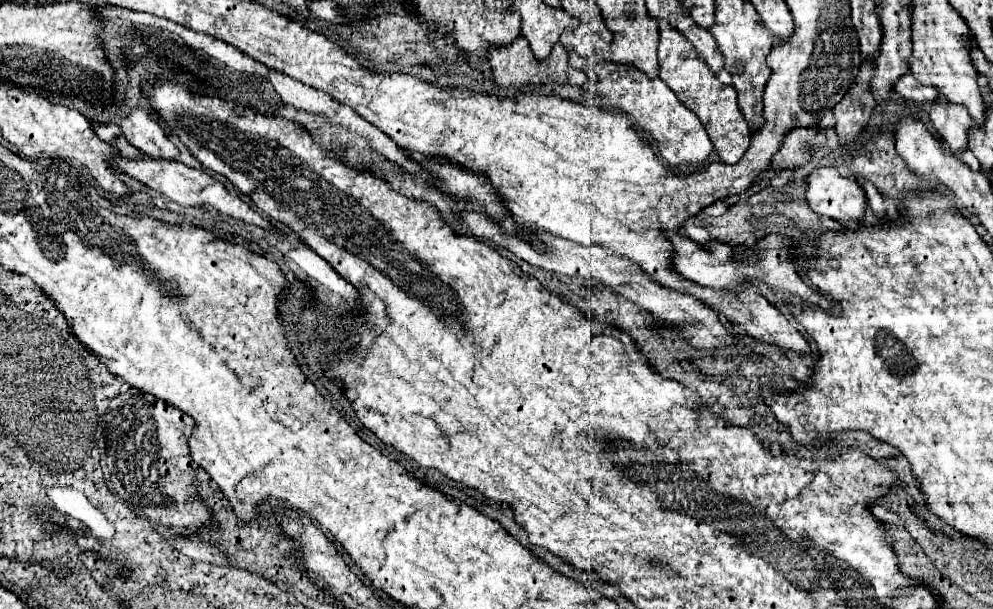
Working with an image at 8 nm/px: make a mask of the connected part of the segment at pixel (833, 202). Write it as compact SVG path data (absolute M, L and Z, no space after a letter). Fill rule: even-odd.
M837 168L813 170L805 178L805 200L809 202L813 212L817 212L821 216L829 216L831 220L837 220L849 228L855 228L857 222L861 222L865 218L865 208L867 208L865 192L861 190L861 186L857 186L857 182L841 176Z

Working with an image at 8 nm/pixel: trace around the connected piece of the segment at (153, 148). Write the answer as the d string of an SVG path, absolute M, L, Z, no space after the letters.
M133 108L129 116L121 118L117 124L123 130L127 142L137 150L145 152L151 158L175 160L177 156L175 144L167 138L165 130L161 130L157 120L153 120L145 110Z

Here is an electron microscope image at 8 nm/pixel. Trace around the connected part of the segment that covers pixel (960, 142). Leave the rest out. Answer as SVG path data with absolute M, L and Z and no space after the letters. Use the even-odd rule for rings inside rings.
M939 96L937 102L931 104L929 118L935 126L935 132L941 136L941 140L949 146L953 154L967 148L967 134L969 128L975 124L973 118L967 114L967 108L951 104L943 96Z

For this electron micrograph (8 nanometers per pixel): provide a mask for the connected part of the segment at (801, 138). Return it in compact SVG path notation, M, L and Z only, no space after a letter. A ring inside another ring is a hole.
M795 128L787 134L781 150L775 154L771 166L779 174L781 170L795 170L811 160L811 150L825 144L825 134L815 128Z

